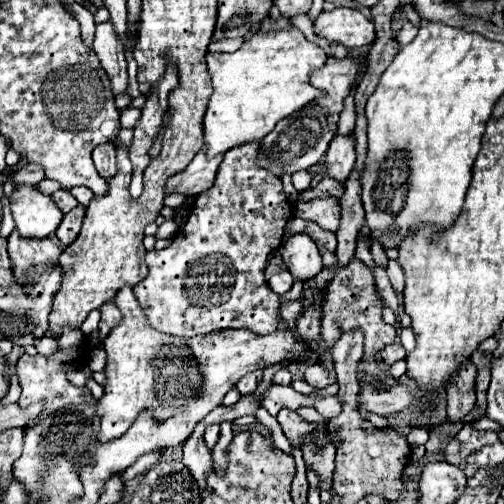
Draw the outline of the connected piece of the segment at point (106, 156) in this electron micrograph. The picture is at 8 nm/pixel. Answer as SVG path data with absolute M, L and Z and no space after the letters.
M109 142L109 144L101 144L93 150L93 162L97 166L97 172L107 178L107 176L113 176L115 174L115 146Z

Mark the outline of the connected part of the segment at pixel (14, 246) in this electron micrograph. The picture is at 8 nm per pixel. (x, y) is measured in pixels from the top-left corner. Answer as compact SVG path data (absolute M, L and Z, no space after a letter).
M15 230L9 236L9 256L13 262L13 274L19 286L27 286L25 280L29 272L39 266L57 266L63 248L53 240L23 240Z

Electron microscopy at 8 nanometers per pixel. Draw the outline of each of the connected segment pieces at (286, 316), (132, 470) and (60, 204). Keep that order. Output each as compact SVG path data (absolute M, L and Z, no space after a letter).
M303 296L297 298L297 300L281 302L281 306L279 306L279 316L281 316L281 320L287 324L289 330L295 328L297 320L299 320L299 316L301 316L301 312L303 312L303 302L305 302Z
M158 450L149 454L144 454L141 458L139 458L135 464L127 468L127 470L125 470L122 474L124 484L127 484L133 478L154 466L158 462L158 459L162 453L163 450Z
M57 190L51 194L51 198L61 212L69 212L73 206L77 206L77 200L69 190Z

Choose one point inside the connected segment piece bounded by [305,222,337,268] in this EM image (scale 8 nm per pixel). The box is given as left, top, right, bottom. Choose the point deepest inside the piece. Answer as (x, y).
(326, 241)

